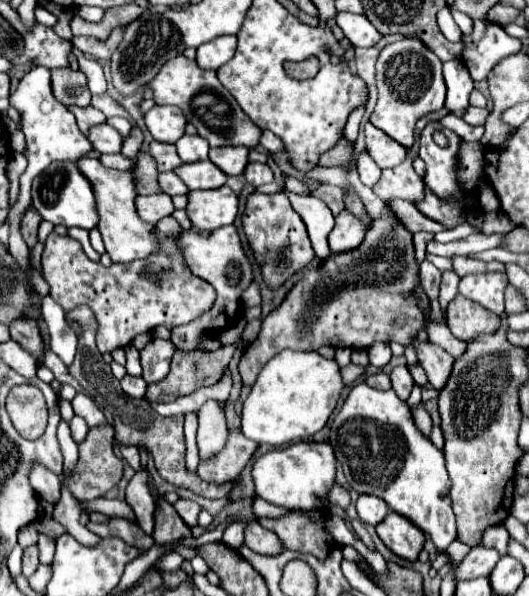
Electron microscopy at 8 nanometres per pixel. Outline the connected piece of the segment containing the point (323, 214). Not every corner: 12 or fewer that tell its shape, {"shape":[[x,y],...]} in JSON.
{"shape":[[285,191],[321,261],[331,255],[333,213],[315,195]]}

